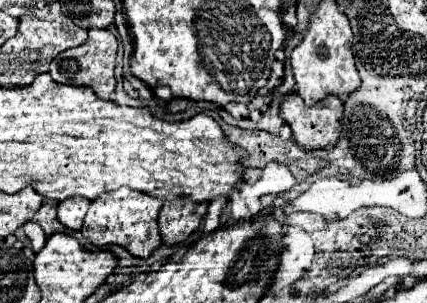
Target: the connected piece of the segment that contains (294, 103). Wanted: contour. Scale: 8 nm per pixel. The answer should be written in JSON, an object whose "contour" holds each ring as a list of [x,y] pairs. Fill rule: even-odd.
{"contour":[[[289,94],[281,102],[281,118],[293,130],[293,140],[299,148],[307,152],[331,148],[341,134],[343,102],[337,96],[329,96],[307,108],[299,94]]]}

